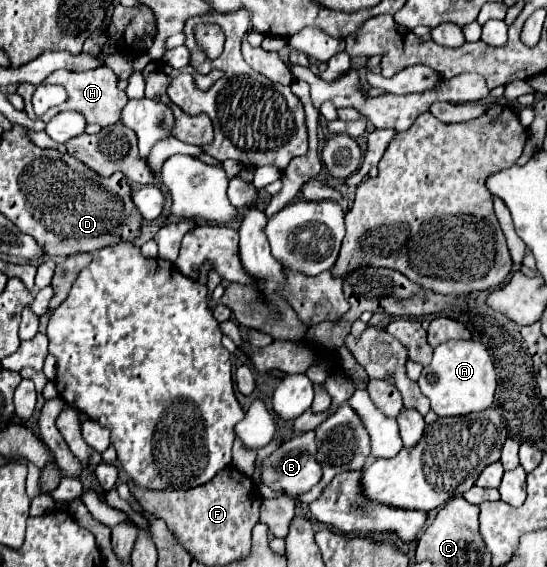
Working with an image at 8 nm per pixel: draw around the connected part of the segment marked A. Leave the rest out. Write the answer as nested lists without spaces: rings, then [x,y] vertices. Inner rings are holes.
[[[447,340],[433,352],[433,360],[423,368],[419,378],[423,396],[429,398],[431,410],[437,416],[461,416],[469,412],[481,412],[493,404],[497,376],[493,360],[487,348],[475,340]]]

